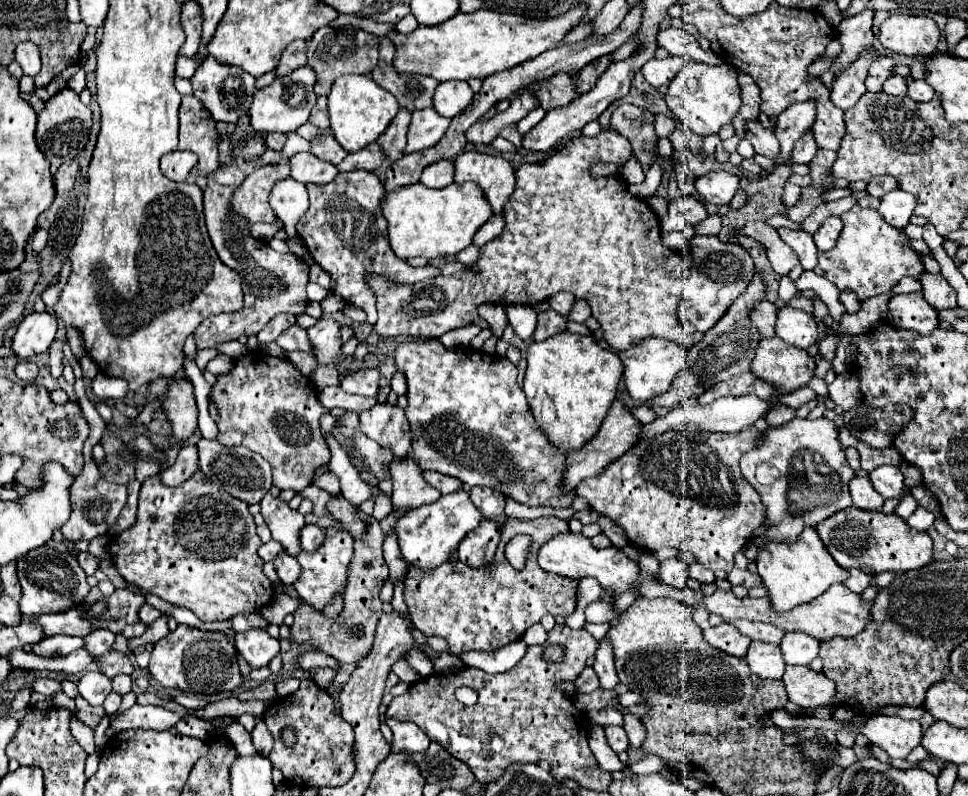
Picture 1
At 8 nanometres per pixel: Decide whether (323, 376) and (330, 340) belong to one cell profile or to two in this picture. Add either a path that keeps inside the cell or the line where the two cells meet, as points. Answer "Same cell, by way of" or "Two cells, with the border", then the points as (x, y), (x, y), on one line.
Two cells, with the border (319, 366), (334, 365), (342, 378)

